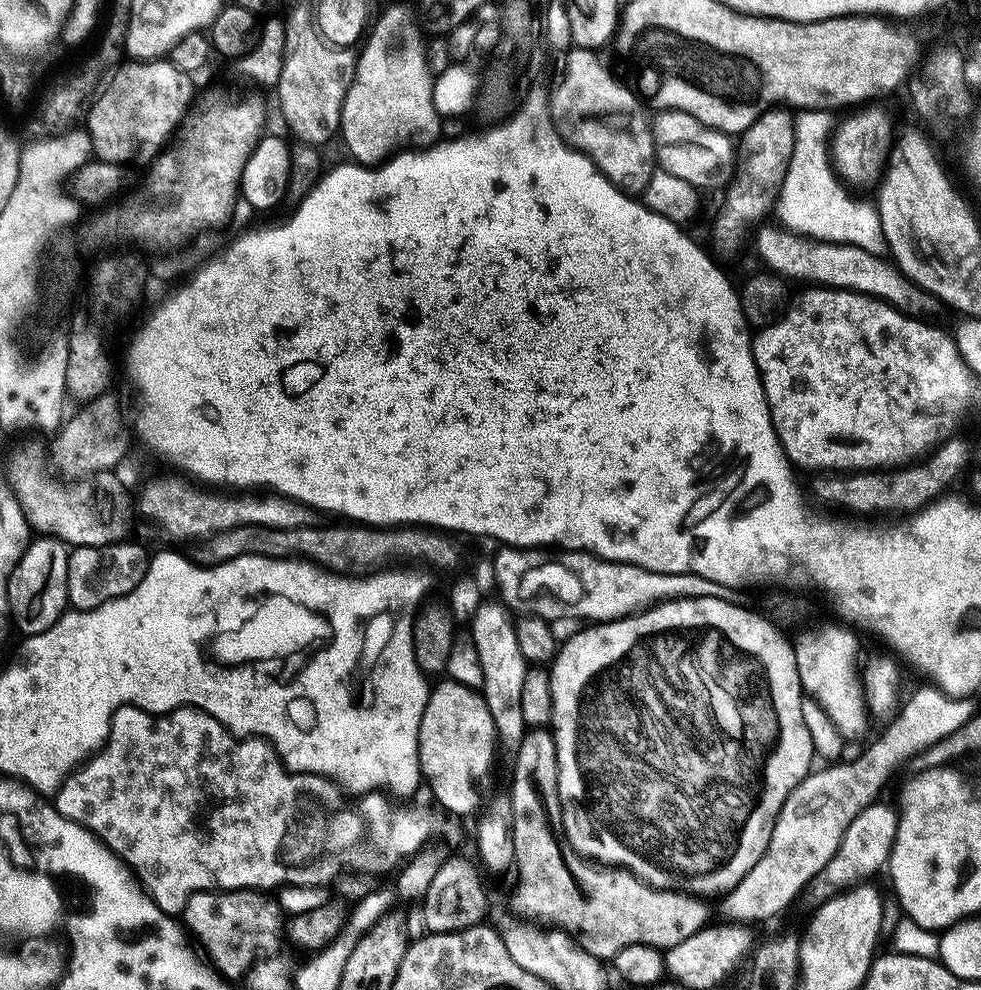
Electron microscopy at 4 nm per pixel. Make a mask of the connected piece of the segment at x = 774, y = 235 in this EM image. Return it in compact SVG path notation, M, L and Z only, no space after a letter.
M763 225L756 233L756 248L761 258L771 271L787 279L809 280L812 286L825 288L849 288L852 292L865 292L867 296L875 296L877 300L884 300L894 308L907 312L912 308L909 316L916 317L916 308L928 308L928 318L935 317L941 311L939 300L931 296L925 288L913 282L901 268L887 255L867 252L858 246L849 244L826 244L813 242L807 236L799 236L780 226Z

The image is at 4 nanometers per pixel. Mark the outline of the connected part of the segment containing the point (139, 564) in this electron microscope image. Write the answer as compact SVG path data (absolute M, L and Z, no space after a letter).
M113 542L106 546L82 546L72 548L68 553L68 603L77 612L102 606L114 598L126 595L142 578L148 569L150 552L140 544Z

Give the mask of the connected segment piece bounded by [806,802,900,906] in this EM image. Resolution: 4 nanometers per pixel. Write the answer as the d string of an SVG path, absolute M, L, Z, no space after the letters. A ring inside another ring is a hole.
M877 802L866 806L866 810L862 810L862 814L854 818L854 822L850 822L834 858L830 858L830 862L826 862L826 866L822 866L822 870L812 879L806 892L812 906L819 906L830 897L838 896L861 882L871 881L871 876L887 865L899 821L897 809L893 805L891 808L888 804Z

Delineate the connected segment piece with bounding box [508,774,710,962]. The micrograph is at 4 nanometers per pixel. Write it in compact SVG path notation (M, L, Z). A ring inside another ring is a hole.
M524 774L521 777L521 780L513 782L512 792L510 791L508 796L512 807L512 841L516 859L516 893L512 896L512 908L520 915L517 917L569 934L580 932L579 947L584 948L591 956L597 956L601 962L611 961L618 954L618 950L634 944L667 950L678 946L678 942L686 942L690 934L706 927L710 917L708 908L704 905L707 903L701 897L689 896L687 892L666 892L663 888L650 888L625 868L589 862L573 850L572 845L558 835L557 829L550 822L546 806L542 806L531 776Z

